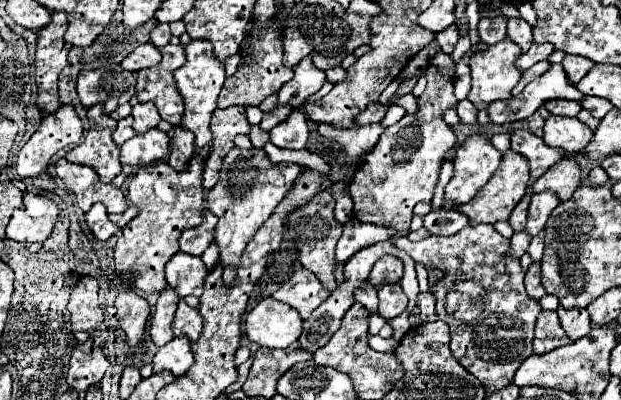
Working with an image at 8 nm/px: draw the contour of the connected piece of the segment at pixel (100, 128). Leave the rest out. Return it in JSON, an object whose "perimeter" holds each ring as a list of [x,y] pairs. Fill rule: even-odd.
{"perimeter":[[[101,105],[87,111],[91,129],[85,135],[85,141],[79,143],[75,149],[71,149],[65,159],[71,163],[89,165],[97,171],[101,183],[111,183],[115,175],[121,173],[121,161],[119,161],[119,149],[113,143],[113,131],[117,127],[117,121],[109,115],[101,113]]]}

